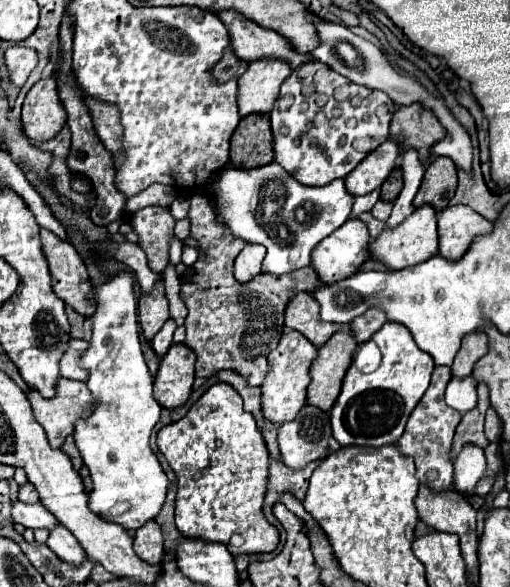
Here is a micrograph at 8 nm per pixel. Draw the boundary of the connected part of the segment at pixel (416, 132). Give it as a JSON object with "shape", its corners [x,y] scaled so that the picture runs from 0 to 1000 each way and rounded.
{"shape":[[[808,175],[796,182],[784,182],[765,210],[769,230],[792,230],[792,240],[824,254],[824,274],[835,278],[843,271],[843,247],[871,237],[875,220],[863,213],[855,196],[843,186],[827,186],[824,175]]]}

